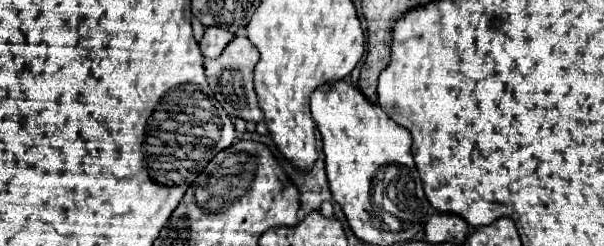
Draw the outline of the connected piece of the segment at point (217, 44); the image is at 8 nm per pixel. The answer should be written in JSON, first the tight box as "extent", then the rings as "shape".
{"extent":[199,27,235,59],"shape":[[[207,27],[203,39],[199,41],[199,49],[203,53],[203,57],[215,59],[223,53],[223,49],[227,47],[227,43],[233,39],[235,35],[225,29],[225,27]]]}

